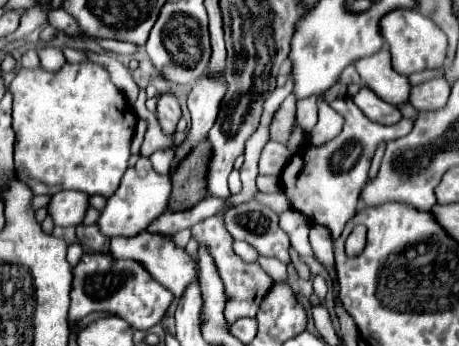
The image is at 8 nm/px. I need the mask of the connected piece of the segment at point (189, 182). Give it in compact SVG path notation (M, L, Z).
M197 143L169 173L169 211L191 209L203 199L203 167L207 167L207 143Z

